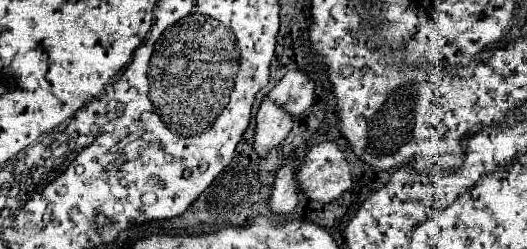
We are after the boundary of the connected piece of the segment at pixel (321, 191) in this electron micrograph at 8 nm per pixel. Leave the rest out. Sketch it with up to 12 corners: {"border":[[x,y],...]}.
{"border":[[334,141],[306,153],[300,191],[332,203],[350,185],[350,163]]}

